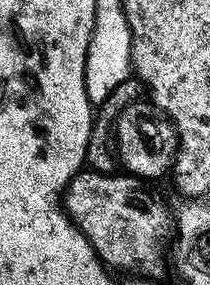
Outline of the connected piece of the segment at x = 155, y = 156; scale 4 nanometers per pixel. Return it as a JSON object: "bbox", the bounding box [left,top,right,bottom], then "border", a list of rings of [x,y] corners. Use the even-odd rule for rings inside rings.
{"bbox":[112,100,178,179],"border":[[[149,100],[133,101],[114,120],[112,126],[114,151],[118,154],[118,164],[125,172],[143,179],[162,177],[174,168],[178,160],[178,133],[174,125]]]}

